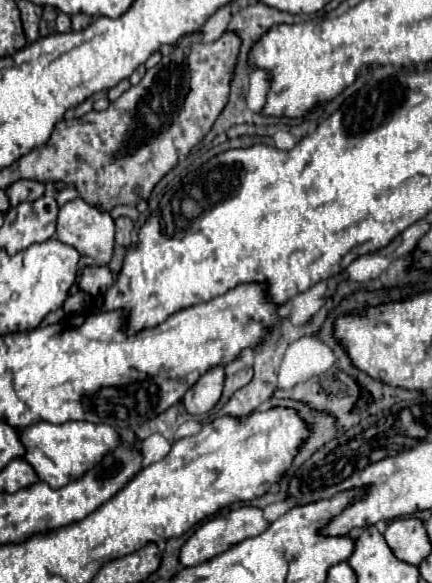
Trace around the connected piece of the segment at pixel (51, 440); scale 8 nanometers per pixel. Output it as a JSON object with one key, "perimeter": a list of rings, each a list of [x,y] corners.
{"perimeter":[[[41,420],[21,432],[21,442],[25,446],[23,458],[35,468],[39,480],[47,482],[51,488],[61,488],[101,464],[103,456],[121,444],[121,438],[119,432],[109,424],[93,424],[85,420],[49,424]]]}

